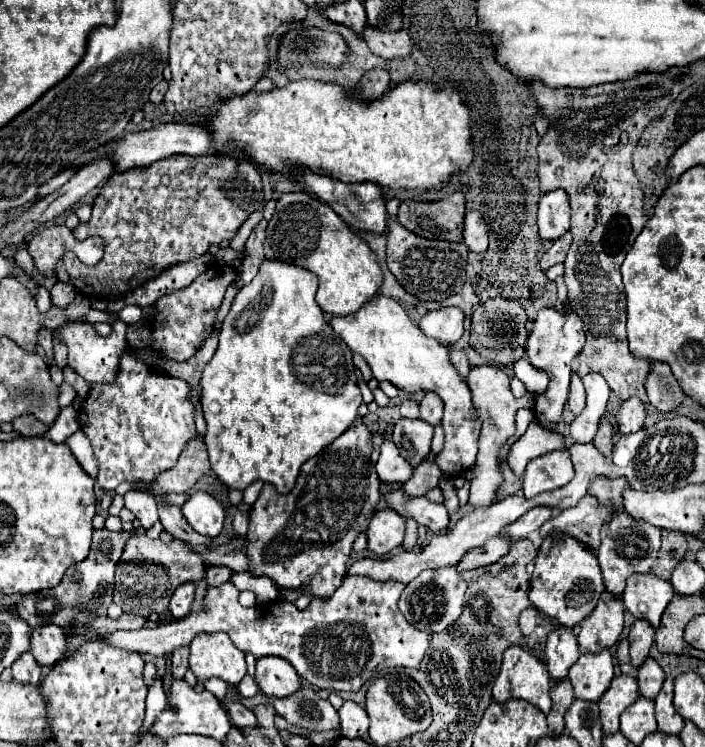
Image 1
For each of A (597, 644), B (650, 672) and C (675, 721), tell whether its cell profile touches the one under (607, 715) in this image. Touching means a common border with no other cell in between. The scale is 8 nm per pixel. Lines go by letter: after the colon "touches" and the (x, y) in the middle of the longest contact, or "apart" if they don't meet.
A: apart
B: touches (637, 687)
C: apart

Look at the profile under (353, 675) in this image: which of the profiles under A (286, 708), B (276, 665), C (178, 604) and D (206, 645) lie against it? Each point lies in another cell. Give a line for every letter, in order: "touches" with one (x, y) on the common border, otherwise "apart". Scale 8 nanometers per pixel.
A: touches (311, 686)
B: touches (285, 661)
C: touches (184, 617)
D: touches (222, 632)

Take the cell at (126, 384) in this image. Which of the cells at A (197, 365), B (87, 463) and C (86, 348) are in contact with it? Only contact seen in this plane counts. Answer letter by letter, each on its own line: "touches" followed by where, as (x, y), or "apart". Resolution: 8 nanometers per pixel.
A: touches (176, 377)
B: touches (91, 451)
C: touches (116, 371)

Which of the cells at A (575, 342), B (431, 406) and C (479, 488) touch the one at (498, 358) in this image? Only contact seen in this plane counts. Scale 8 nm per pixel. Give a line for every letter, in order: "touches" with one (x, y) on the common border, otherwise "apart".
A: touches (526, 339)
B: apart
C: touches (494, 365)

